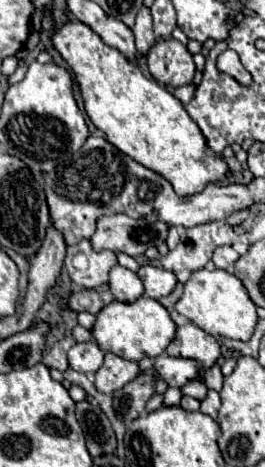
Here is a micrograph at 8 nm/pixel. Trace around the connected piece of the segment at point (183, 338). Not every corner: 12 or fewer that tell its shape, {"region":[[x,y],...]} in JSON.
{"region":[[194,323],[178,327],[166,351],[196,359],[202,371],[222,353],[218,339]]}

